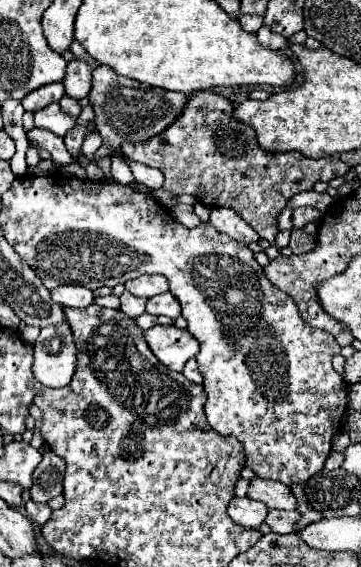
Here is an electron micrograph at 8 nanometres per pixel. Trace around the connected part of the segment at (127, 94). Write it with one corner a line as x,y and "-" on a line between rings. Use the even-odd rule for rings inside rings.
97,66
93,70
89,102
95,112
97,132
101,134
103,142
113,150
119,150
121,142
143,142
155,134
161,134
161,130
165,130
165,126
169,126
169,122
181,114
187,94
151,88
137,80
119,76
109,66

